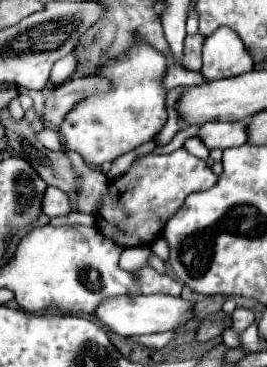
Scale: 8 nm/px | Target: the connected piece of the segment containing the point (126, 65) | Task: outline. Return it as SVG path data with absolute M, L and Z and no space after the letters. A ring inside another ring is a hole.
M146 42L128 48L118 58L98 68L98 76L110 82L110 92L98 92L80 100L60 124L64 148L78 152L90 168L100 168L104 162L138 148L148 142L166 124L166 88L162 84L168 68L168 58Z

